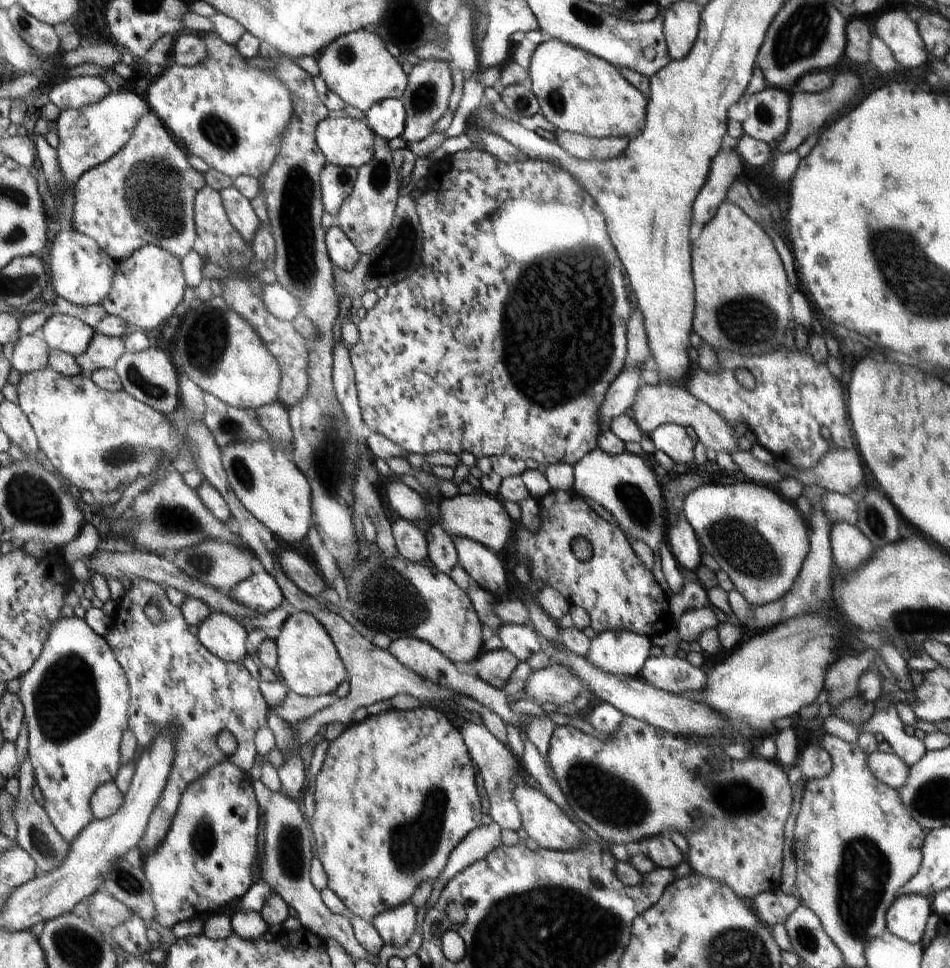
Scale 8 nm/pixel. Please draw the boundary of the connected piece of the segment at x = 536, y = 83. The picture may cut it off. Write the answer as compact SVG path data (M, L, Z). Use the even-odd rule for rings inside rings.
M558 39L540 42L531 57L528 74L532 81L531 91L538 99L540 112L554 130L578 133L591 139L632 138L644 126L647 98L618 72L616 66L588 51Z

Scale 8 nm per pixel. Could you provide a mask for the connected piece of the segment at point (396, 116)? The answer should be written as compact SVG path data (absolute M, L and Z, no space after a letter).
M401 99L378 101L365 112L370 130L387 141L398 138L405 128L406 111Z

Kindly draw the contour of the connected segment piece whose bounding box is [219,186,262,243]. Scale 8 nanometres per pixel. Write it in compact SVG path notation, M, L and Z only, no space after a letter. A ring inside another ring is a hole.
M233 186L222 189L219 193L231 225L247 243L250 243L256 231L262 226L250 201Z

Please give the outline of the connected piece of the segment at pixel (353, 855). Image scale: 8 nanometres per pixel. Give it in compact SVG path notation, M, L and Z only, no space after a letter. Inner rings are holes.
M424 704L407 711L392 708L377 715L368 715L362 722L348 725L336 739L329 742L326 757L316 777L315 787L315 810L310 827L316 856L322 862L328 879L327 887L344 902L352 915L359 916L369 923L375 916L406 903L418 885L438 879L446 868L446 863L454 848L473 830L482 826L480 797L478 797L474 782L472 759L462 733L452 725L444 713L436 711L434 705L431 706L431 704Z

